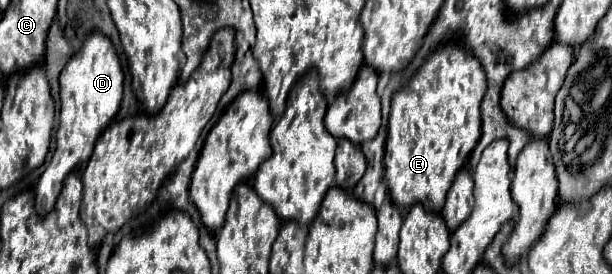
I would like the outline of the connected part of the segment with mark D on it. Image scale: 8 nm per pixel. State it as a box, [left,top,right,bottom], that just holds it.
[35,32,123,214]

